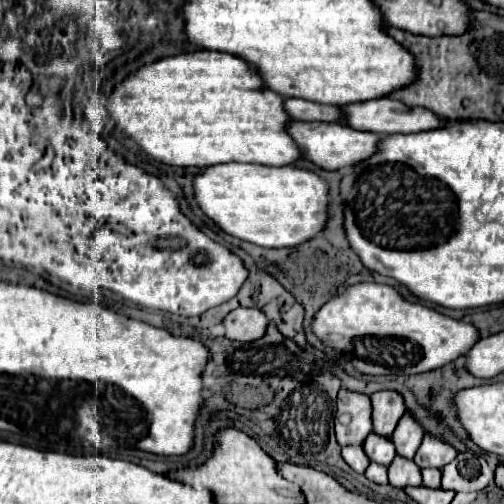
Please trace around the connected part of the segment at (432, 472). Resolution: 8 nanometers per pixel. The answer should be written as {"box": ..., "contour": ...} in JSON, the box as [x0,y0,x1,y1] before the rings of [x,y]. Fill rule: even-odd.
{"box":[422,467,442,489],"contour":[[[430,467],[430,469],[422,469],[422,477],[424,477],[424,483],[426,487],[432,487],[432,489],[438,489],[440,487],[440,477],[442,477],[442,471],[436,469],[436,467]]]}

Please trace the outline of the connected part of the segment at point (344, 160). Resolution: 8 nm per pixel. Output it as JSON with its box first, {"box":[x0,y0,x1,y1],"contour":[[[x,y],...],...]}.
{"box":[288,121,380,169],"contour":[[[292,121],[288,127],[288,133],[294,137],[294,141],[304,149],[304,157],[310,159],[314,165],[322,169],[342,169],[350,167],[356,163],[362,163],[370,159],[372,155],[378,153],[378,143],[380,135],[370,133],[370,131],[356,131],[350,129],[348,125],[334,125],[334,123],[302,123],[302,121]]]}

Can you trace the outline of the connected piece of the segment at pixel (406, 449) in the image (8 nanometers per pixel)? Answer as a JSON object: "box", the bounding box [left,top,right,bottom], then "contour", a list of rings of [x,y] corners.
{"box":[392,411,424,457],"contour":[[[406,411],[402,415],[402,419],[398,421],[398,427],[392,435],[392,441],[396,445],[396,453],[402,455],[402,457],[414,457],[416,449],[420,447],[422,443],[422,437],[424,437],[424,429],[420,423],[416,423],[414,415],[410,411]]]}

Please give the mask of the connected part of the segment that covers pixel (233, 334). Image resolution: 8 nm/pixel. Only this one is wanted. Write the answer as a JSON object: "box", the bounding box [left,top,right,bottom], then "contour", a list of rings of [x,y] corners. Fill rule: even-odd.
{"box":[224,309,268,343],"contour":[[[234,309],[224,319],[226,337],[250,343],[264,337],[268,323],[268,317],[260,309]]]}

